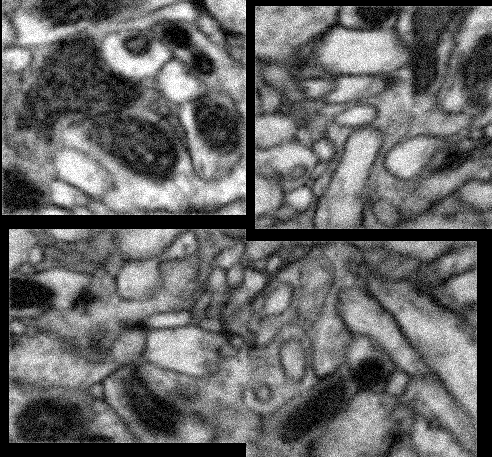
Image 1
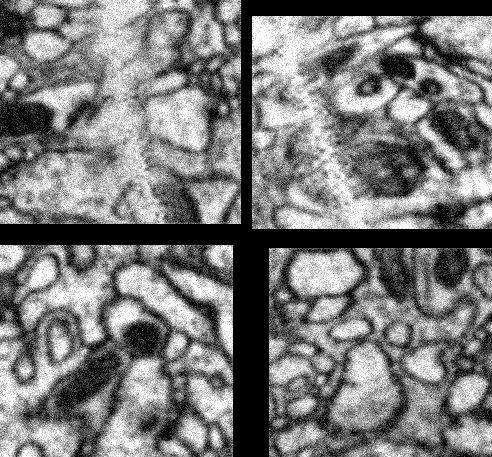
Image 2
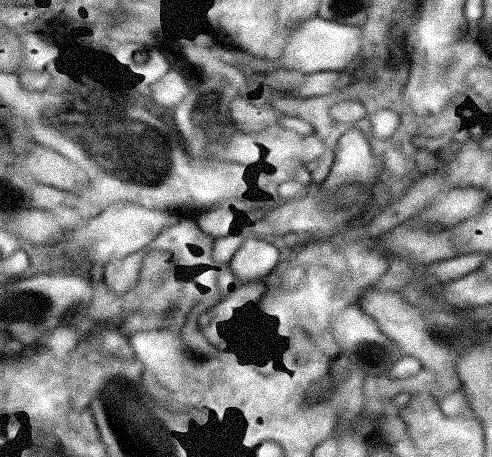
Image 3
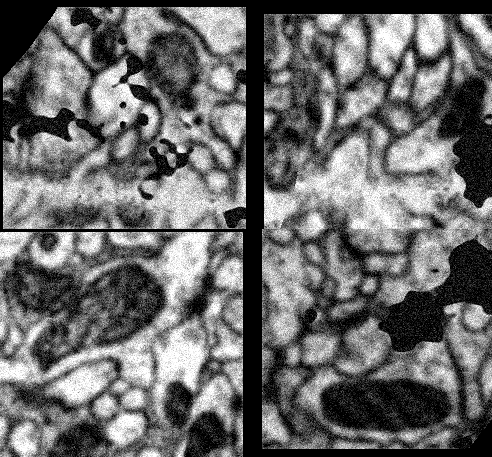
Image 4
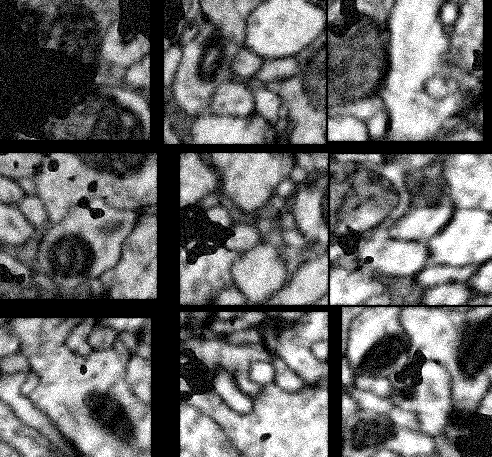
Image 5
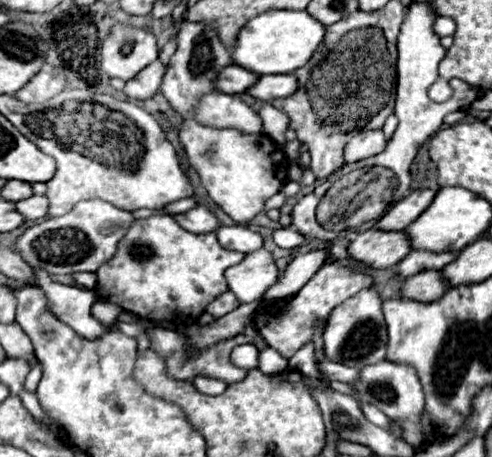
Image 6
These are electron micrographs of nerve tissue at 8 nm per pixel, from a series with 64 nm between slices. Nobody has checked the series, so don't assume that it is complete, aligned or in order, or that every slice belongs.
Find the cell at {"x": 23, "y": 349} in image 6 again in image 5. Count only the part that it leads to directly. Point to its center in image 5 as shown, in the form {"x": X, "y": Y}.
{"x": 12, "y": 363}

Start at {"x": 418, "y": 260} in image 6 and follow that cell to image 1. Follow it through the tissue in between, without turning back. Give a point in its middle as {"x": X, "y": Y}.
{"x": 461, "y": 258}

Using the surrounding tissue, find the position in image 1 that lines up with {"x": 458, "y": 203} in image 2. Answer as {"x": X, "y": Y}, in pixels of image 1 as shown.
{"x": 204, "y": 207}

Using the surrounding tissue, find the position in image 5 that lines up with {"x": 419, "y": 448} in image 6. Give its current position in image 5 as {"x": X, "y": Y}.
{"x": 441, "y": 438}

